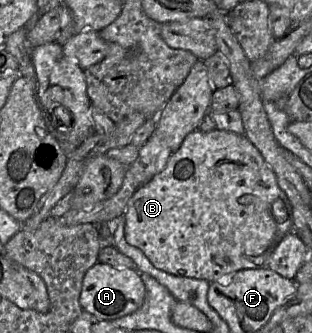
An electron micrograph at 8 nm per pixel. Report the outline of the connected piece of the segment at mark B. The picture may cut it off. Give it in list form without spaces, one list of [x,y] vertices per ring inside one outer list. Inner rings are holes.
[[[219,129],[209,132],[195,130],[189,133],[180,148],[169,157],[165,168],[135,191],[123,215],[125,217],[126,241],[140,249],[155,268],[175,276],[204,279],[210,283],[240,270],[268,268],[268,259],[277,245],[287,234],[295,232],[292,204],[279,187],[274,171],[260,151],[244,134],[238,135]]]

